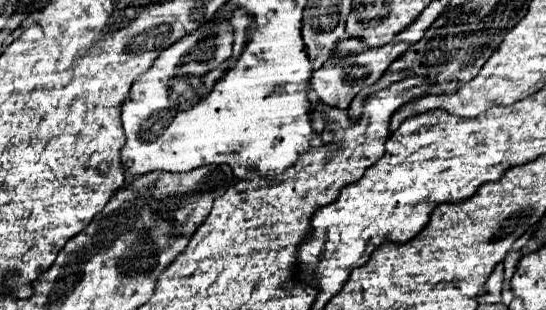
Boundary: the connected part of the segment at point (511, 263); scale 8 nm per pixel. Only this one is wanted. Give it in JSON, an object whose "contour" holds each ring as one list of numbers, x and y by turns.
{"contour":[[521,250,511,252,511,254,505,258,505,262,503,262,503,266,505,266,505,282,511,280,511,276,515,274,515,268,517,268,517,264,519,264,519,258,521,258]]}

